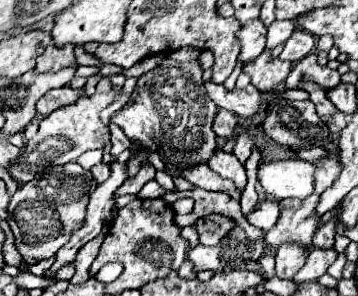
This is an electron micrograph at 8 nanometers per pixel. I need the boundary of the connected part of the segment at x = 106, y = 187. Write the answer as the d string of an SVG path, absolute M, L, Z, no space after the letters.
M111 163L111 175L107 181L103 181L91 195L91 201L89 201L89 207L87 207L87 219L85 219L85 225L73 233L71 241L67 245L63 245L57 253L57 261L55 265L45 273L45 277L51 277L55 275L55 271L67 263L73 263L77 251L87 243L91 241L93 237L97 237L103 229L103 223L105 219L109 217L111 209L115 207L115 201L113 201L113 195L115 191L123 185L123 181L127 179L127 165L125 163Z

